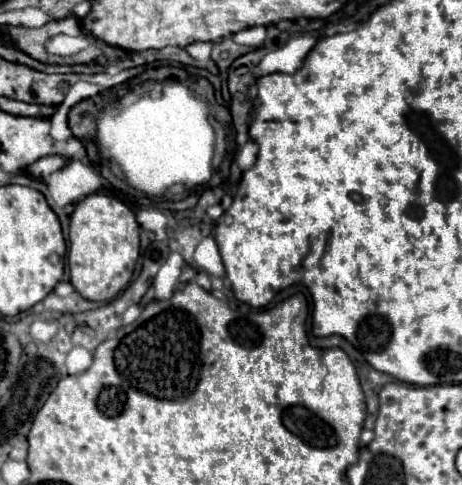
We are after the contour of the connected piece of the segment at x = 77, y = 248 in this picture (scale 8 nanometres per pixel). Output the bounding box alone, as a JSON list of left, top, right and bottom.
[69,192,139,302]

